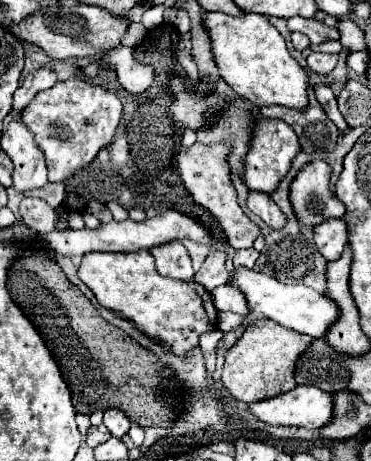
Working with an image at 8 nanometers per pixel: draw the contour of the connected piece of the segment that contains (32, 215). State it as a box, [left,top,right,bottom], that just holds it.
[19,198,57,234]

